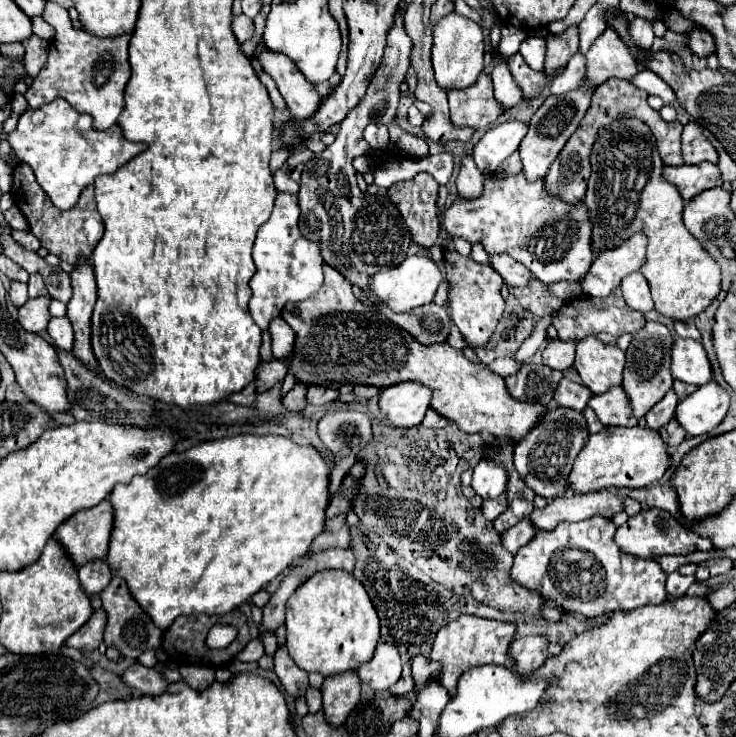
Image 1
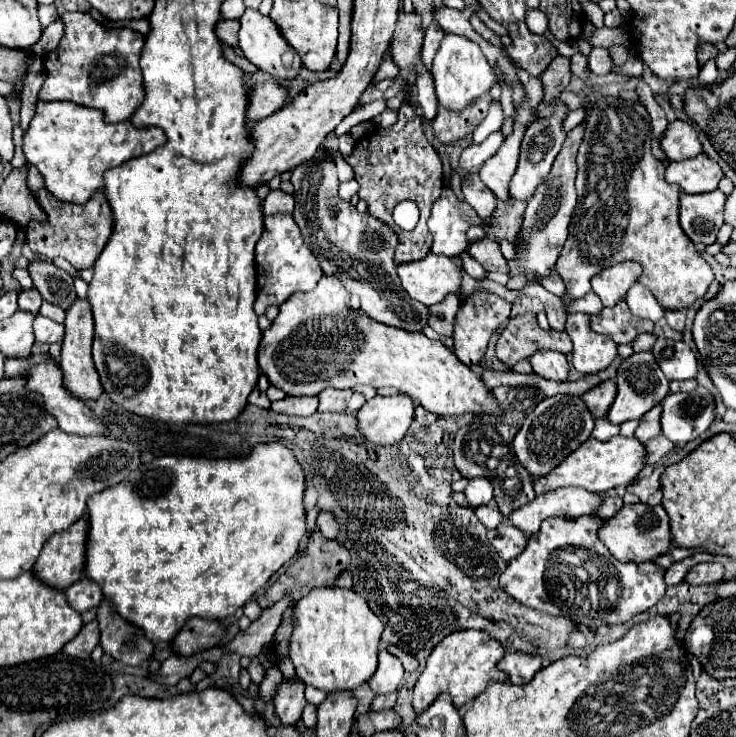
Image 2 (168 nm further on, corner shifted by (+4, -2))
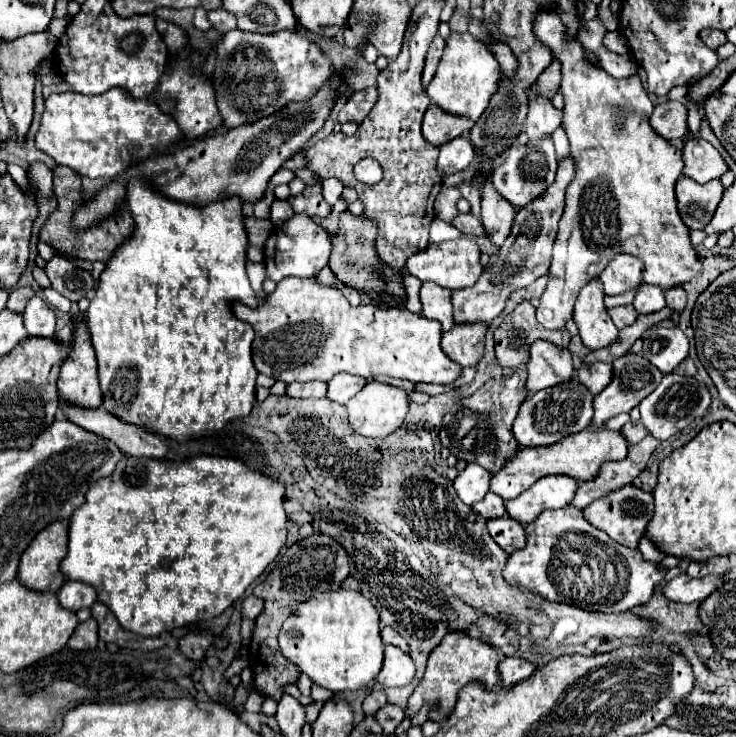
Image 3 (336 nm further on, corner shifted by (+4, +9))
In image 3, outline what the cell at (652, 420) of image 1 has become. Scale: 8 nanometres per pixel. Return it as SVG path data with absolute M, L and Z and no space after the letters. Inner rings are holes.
M628 422L620 428L620 434L626 438L628 444L638 444L648 432L644 432L644 426L640 422Z

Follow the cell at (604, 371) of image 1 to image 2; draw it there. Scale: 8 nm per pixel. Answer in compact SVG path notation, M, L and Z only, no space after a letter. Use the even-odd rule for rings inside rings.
M576 313L570 315L566 321L566 333L574 343L572 351L572 365L582 375L596 375L610 367L616 359L616 343L606 335L594 333L588 327L588 315Z

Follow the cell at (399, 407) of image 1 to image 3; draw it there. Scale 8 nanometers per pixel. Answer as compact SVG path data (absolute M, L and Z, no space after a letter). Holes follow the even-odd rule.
M368 382L348 404L348 420L354 432L370 438L386 438L402 426L408 414L408 394L384 382Z

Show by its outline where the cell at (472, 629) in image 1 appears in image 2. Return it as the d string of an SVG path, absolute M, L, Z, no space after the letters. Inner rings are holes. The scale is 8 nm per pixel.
M464 629L452 631L446 635L428 655L426 667L416 681L414 687L414 709L420 713L424 707L432 703L440 693L450 693L454 707L462 707L464 703L478 697L490 681L506 681L508 675L496 667L496 663L504 657L504 647L490 633L480 629Z

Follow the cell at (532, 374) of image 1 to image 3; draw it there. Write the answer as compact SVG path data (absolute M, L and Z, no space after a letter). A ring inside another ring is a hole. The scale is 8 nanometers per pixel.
M508 378L486 382L478 392L474 392L468 398L462 398L450 408L450 412L444 414L440 428L440 440L444 448L448 448L456 458L476 462L484 466L488 472L496 472L496 468L504 466L504 460L512 456L512 448L516 448L518 444L512 434L512 422L524 398L526 390L522 378L516 386L510 386Z

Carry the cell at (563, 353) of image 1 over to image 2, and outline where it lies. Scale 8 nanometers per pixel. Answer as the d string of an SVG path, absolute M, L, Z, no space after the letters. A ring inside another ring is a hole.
M536 351L530 363L536 375L550 381L564 381L568 375L568 359L558 351Z

